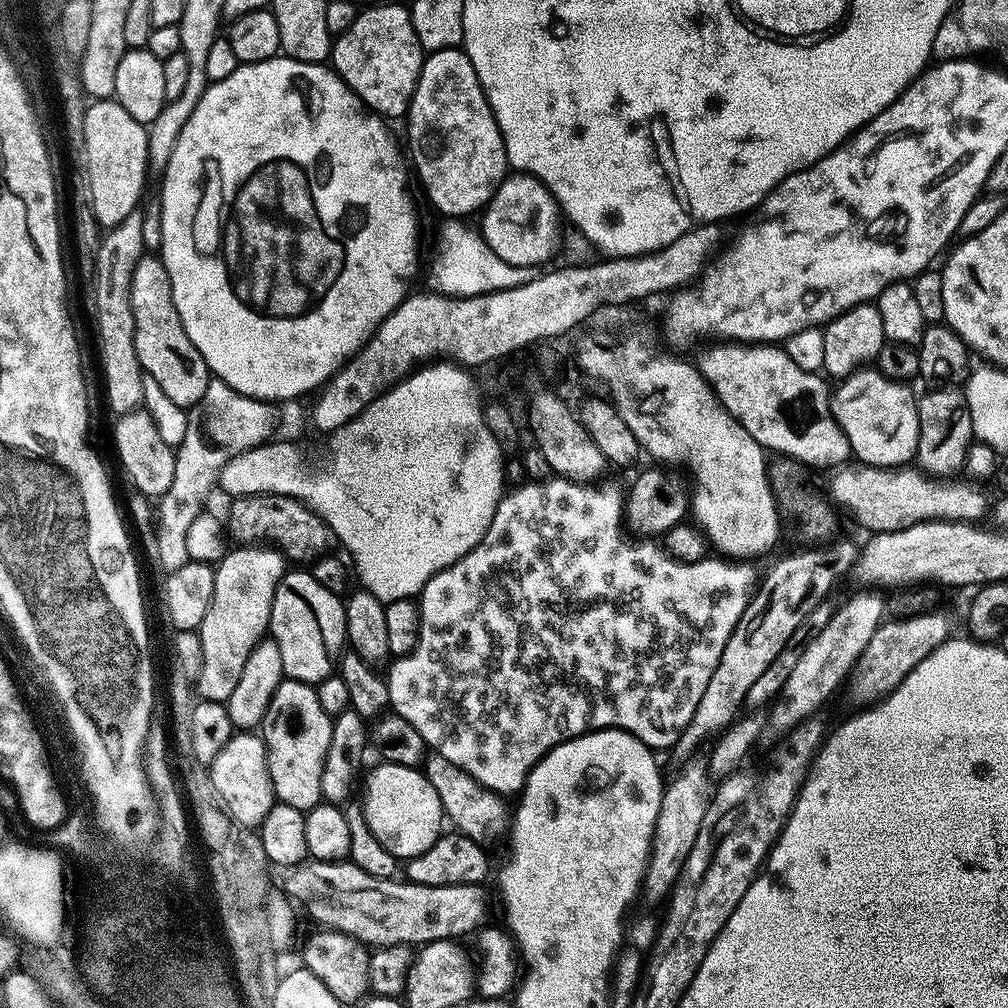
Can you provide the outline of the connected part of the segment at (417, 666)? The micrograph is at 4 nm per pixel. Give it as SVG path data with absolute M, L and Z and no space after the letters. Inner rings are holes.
M553 478L539 482L524 482L513 487L516 488L513 492L510 492L510 490L505 491L498 502L497 510L494 511L493 521L490 522L489 529L486 530L482 542L478 542L478 546L474 546L474 550L467 552L461 560L454 562L448 568L442 569L438 574L434 574L434 578L430 578L430 582L426 582L426 586L420 591L418 597L420 605L420 637L418 642L409 656L395 657L387 665L387 668L389 668L388 674L386 673L386 681L391 711L397 716L406 718L406 722L410 722L410 726L414 726L414 730L418 730L418 734L422 734L422 738L427 742L429 749L435 750L442 758L454 762L454 766L466 770L466 774L473 776L479 784L492 789L493 792L500 793L505 798L511 797L511 792L519 794L524 791L524 783L528 781L528 776L531 774L533 766L551 748L567 740L573 740L576 736L583 736L586 732L594 732L597 728L620 728L624 732L630 732L633 736L637 736L643 744L647 744L653 750L661 750L660 748L671 749L682 734L682 730L686 730L690 718L694 718L694 710L698 710L698 702L702 702L702 694L705 692L707 684L710 683L710 677L714 674L714 669L718 666L718 658L722 658L722 650L726 650L726 642L730 642L730 634L734 630L734 626L738 626L748 601L752 599L754 585L758 580L758 572L756 576L755 570L752 569L753 565L748 562L729 562L724 558L715 558L716 560L705 558L693 564L682 564L679 560L669 556L659 543L636 542L640 544L631 544L627 540L629 537L626 535L625 529L622 527L625 502L622 492L619 492L616 488L596 487L600 486L578 484L574 480Z

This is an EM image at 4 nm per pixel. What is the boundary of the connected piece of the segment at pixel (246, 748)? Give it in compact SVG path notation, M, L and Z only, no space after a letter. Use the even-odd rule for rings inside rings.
M248 730L237 731L228 739L226 746L222 746L218 758L212 760L210 771L234 824L244 830L259 829L266 814L270 814L273 804L277 803L263 739Z

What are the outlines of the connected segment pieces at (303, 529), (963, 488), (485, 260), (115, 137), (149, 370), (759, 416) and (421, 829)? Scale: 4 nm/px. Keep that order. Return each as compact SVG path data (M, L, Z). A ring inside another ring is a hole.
M265 493L259 496L237 497L231 501L232 506L226 520L229 537L240 546L271 544L281 550L287 561L311 563L322 556L332 540L328 525L315 511L306 507L303 501L292 496L276 496Z
M844 466L839 469L835 473L836 476L832 480L832 492L830 491L831 497L835 500L835 503L839 505L841 509L845 508L846 511L849 512L850 515L853 516L854 519L857 520L858 523L861 524L864 528L869 528L867 531L869 533L875 534L878 532L897 532L898 530L906 530L910 526L914 526L915 524L924 524L928 520L954 520L957 522L980 522L986 516L986 504L984 508L984 496L979 492L979 487L973 486L971 483L963 482L964 484L952 484L956 482L945 482L940 478L933 478L923 472L920 471L919 467L916 466L901 466L898 468L870 468L867 466L855 466L856 468L852 468L853 466Z
M448 218L440 228L440 237L436 240L436 261L432 264L432 280L435 291L445 296L481 296L498 290L510 290L514 286L522 286L536 279L538 272L530 266L510 266L503 258L498 258L494 250L484 240L483 235L475 227L467 228L465 221L460 218Z
M114 98L96 100L85 110L86 157L89 159L94 217L101 229L118 226L122 218L137 211L148 170L148 129L134 122Z
M152 254L141 256L130 282L130 306L134 310L134 350L145 376L154 378L158 386L178 406L190 409L206 394L210 373L198 346L190 342L182 318L178 318L178 306L174 306L174 290L170 286L170 274L166 274L164 261Z
M716 342L698 359L700 372L710 382L722 406L742 426L746 426L746 434L754 438L769 453L783 454L801 465L812 468L839 469L849 463L852 447L832 412L833 393L829 381L820 372L807 372L790 358L783 347L771 344L745 344L743 342Z
M383 762L377 765L364 784L364 817L374 838L378 838L378 842L382 842L382 846L390 850L390 854L395 856L397 861L413 860L415 856L434 846L445 827L446 817L442 802L438 798L438 790L430 786L428 777L420 768Z

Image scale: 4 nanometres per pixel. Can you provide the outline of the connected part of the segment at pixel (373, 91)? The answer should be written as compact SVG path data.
M376 4L357 11L354 26L332 41L331 67L377 116L407 117L418 86L425 51L414 34L412 13L400 4Z

